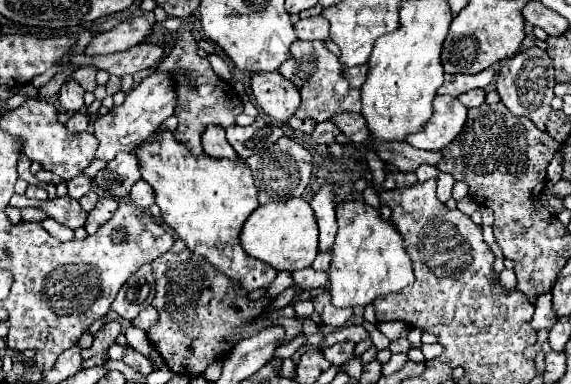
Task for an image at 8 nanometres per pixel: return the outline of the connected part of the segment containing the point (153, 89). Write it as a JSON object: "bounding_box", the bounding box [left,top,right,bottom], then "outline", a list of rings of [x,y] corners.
{"bounding_box":[93,74,175,160],"outline":[[[149,74],[143,82],[133,88],[121,106],[113,106],[105,116],[97,116],[93,122],[93,134],[99,140],[95,158],[113,160],[117,152],[131,152],[137,144],[145,142],[171,114],[175,108],[175,90],[169,74]]]}

